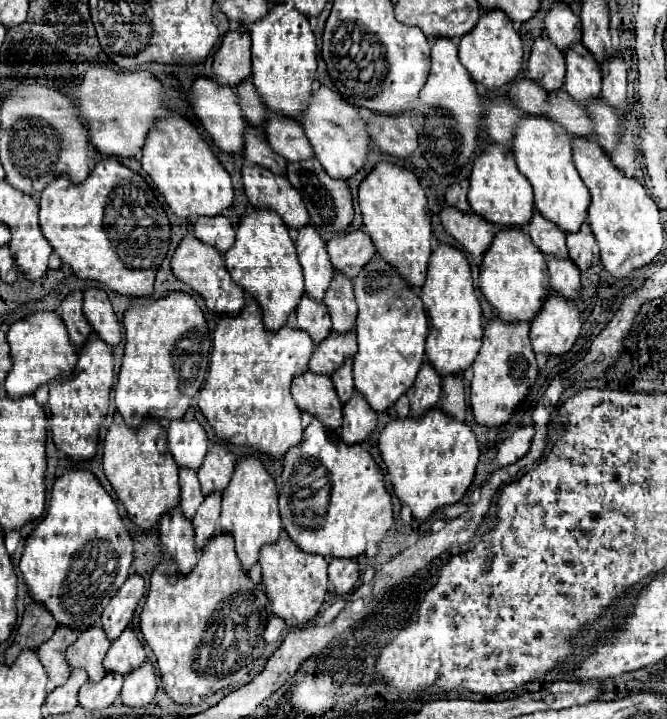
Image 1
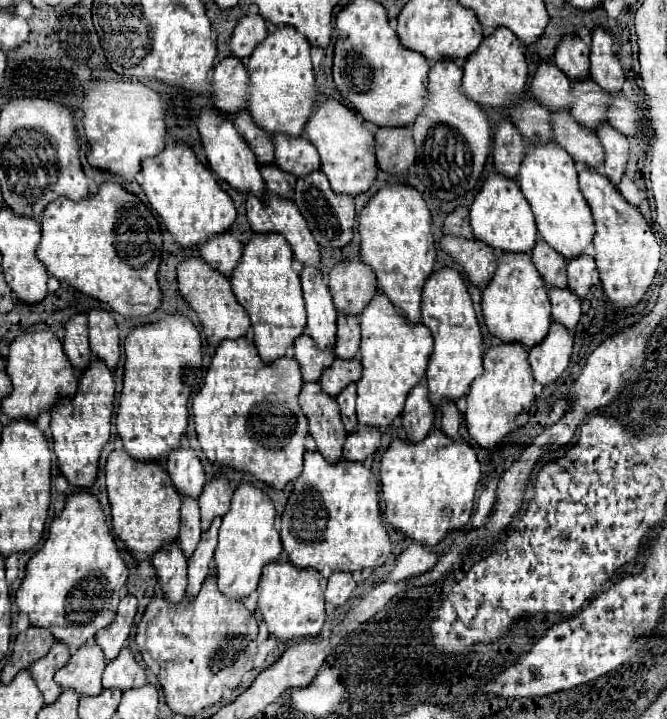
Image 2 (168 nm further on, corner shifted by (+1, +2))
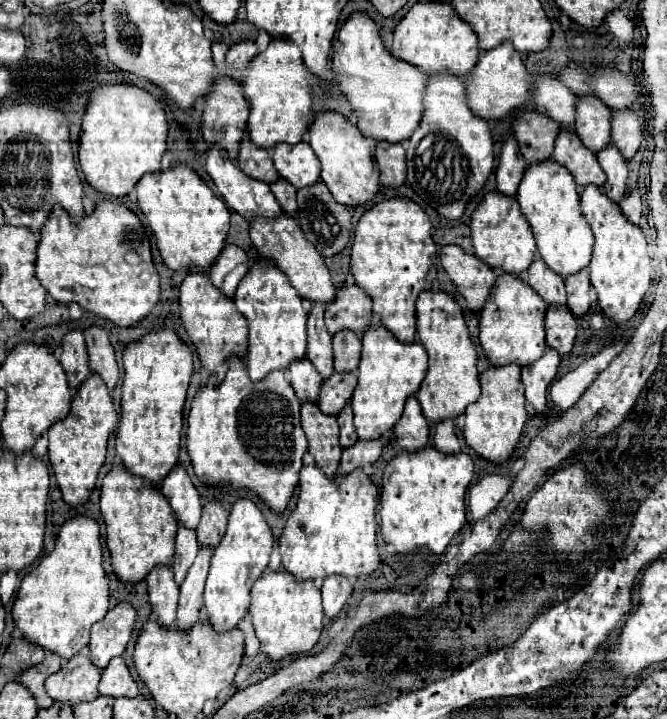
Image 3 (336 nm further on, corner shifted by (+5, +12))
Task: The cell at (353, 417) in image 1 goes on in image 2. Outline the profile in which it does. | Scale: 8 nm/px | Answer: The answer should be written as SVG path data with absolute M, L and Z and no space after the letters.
M358 426L348 434L344 444L344 460L364 462L380 448L380 430L372 426Z

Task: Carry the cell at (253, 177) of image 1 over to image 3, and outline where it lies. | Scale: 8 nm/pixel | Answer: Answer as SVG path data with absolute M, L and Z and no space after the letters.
M282 214L276 220L264 220L264 218L252 220L250 238L262 258L274 262L282 272L286 272L290 286L294 286L298 290L298 296L302 300L308 300L312 304L318 302L324 308L328 308L328 304L336 298L336 288L330 280L328 268L326 268L322 256L316 252L316 248L312 248L312 244L304 238L298 220L290 218L288 214Z

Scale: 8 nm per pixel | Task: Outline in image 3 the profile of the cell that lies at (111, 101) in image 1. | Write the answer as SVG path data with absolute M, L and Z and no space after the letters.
M130 84L100 86L92 92L82 122L78 154L86 182L104 196L128 196L142 176L160 172L160 160L166 152L166 136L166 114L154 96Z

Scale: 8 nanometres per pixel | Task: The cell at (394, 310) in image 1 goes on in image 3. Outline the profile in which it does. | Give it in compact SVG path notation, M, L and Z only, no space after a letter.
M370 328L362 336L362 360L358 368L358 386L352 396L354 426L360 440L374 440L388 432L402 416L404 404L414 396L426 376L428 354L422 344L400 344L386 328Z

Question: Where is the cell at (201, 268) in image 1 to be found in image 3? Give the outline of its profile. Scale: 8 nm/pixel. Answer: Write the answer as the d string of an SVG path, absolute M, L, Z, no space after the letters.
M206 272L188 274L180 286L180 318L190 336L192 346L200 358L202 368L216 376L216 384L220 384L228 372L228 360L232 356L244 360L248 348L248 326L244 316L236 310L234 300L226 298L222 290L214 288L210 276Z

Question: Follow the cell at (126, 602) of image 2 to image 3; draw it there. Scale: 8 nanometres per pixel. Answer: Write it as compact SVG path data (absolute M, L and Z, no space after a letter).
M120 602L98 624L94 624L88 654L96 668L104 670L112 658L124 654L134 630L134 622L136 610L132 604Z

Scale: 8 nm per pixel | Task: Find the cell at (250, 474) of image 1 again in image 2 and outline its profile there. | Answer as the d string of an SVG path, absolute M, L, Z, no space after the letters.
M240 482L234 490L232 504L222 518L214 564L218 572L218 588L230 598L246 598L256 590L262 566L280 558L282 544L276 530L276 510L270 496L250 482Z

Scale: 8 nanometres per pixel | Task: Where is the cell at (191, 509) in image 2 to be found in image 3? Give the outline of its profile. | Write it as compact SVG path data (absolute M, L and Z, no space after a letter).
M180 526L176 534L176 556L172 564L174 580L180 586L182 580L186 578L186 572L190 570L190 564L194 564L194 556L198 554L198 542L196 542L196 532L190 532L190 528Z

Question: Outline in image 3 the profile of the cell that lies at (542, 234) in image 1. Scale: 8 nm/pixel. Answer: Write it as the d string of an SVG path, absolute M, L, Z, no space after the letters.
M536 258L532 266L526 270L522 280L550 306L564 306L566 304L566 290L564 280L546 268L542 258Z

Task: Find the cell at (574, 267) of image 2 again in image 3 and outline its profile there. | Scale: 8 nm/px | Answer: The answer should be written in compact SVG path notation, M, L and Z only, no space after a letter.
M588 270L578 272L576 276L566 278L566 292L568 292L568 310L580 318L590 310L590 280Z

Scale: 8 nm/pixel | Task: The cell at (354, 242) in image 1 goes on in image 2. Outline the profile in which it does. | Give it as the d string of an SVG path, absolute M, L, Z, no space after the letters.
M340 260L328 274L330 292L338 312L360 314L376 288L374 270L358 260Z

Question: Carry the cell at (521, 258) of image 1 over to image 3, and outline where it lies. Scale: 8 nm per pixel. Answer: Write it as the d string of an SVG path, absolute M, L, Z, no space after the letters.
M502 272L498 274L494 288L480 312L480 346L484 356L492 362L492 366L506 366L518 364L528 366L536 362L544 350L544 314L548 306L536 296L530 286L526 286L518 276Z

